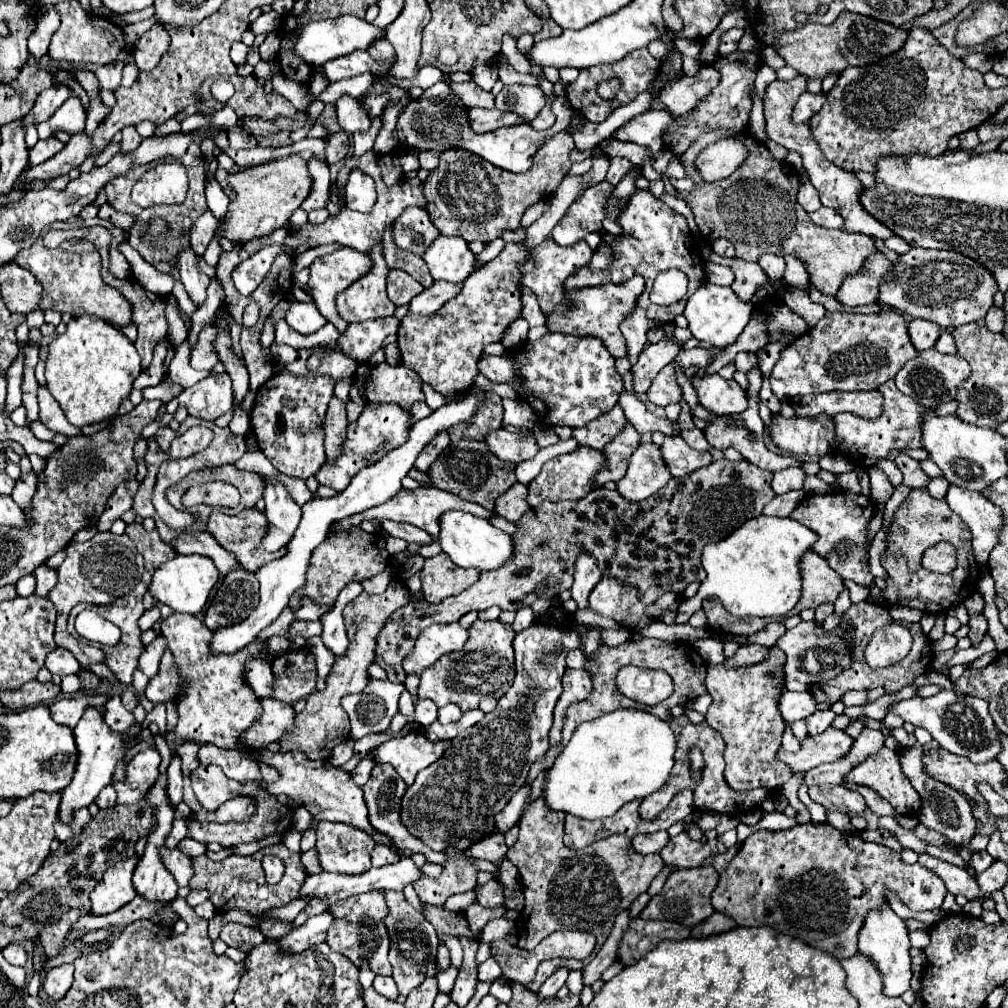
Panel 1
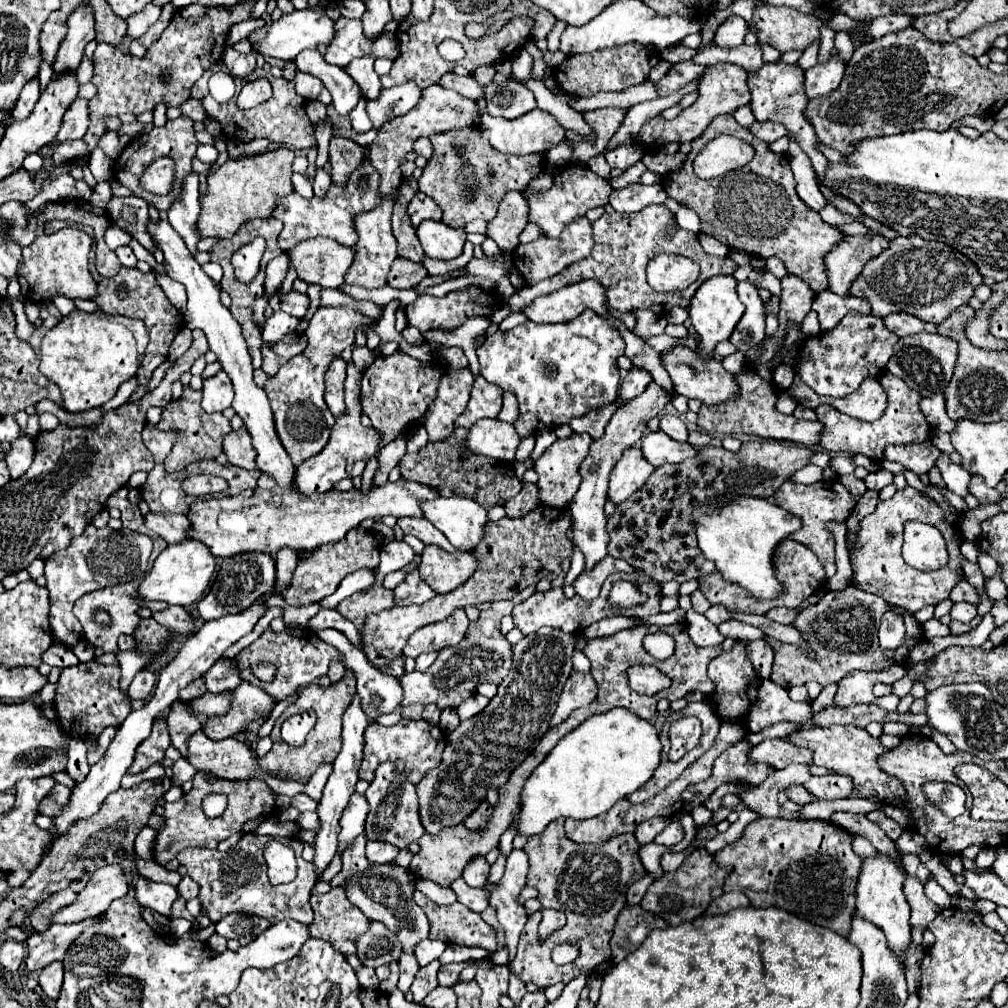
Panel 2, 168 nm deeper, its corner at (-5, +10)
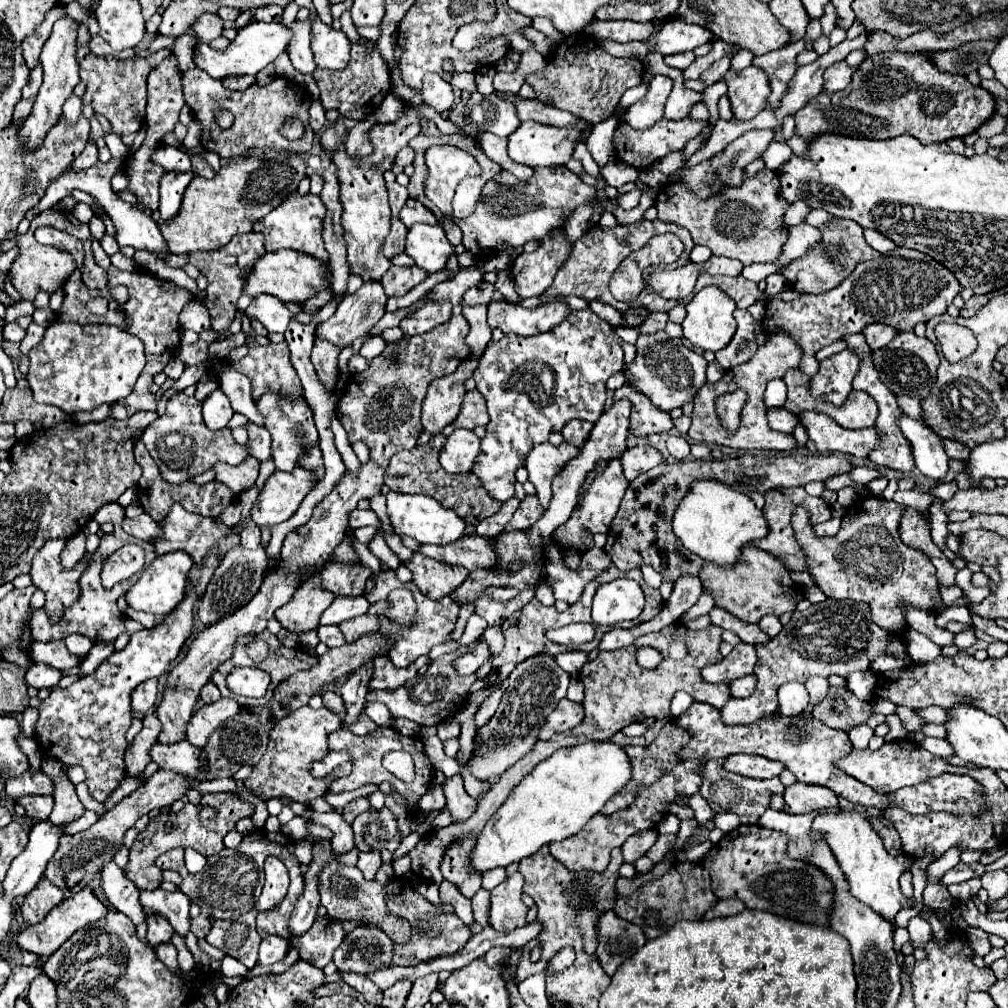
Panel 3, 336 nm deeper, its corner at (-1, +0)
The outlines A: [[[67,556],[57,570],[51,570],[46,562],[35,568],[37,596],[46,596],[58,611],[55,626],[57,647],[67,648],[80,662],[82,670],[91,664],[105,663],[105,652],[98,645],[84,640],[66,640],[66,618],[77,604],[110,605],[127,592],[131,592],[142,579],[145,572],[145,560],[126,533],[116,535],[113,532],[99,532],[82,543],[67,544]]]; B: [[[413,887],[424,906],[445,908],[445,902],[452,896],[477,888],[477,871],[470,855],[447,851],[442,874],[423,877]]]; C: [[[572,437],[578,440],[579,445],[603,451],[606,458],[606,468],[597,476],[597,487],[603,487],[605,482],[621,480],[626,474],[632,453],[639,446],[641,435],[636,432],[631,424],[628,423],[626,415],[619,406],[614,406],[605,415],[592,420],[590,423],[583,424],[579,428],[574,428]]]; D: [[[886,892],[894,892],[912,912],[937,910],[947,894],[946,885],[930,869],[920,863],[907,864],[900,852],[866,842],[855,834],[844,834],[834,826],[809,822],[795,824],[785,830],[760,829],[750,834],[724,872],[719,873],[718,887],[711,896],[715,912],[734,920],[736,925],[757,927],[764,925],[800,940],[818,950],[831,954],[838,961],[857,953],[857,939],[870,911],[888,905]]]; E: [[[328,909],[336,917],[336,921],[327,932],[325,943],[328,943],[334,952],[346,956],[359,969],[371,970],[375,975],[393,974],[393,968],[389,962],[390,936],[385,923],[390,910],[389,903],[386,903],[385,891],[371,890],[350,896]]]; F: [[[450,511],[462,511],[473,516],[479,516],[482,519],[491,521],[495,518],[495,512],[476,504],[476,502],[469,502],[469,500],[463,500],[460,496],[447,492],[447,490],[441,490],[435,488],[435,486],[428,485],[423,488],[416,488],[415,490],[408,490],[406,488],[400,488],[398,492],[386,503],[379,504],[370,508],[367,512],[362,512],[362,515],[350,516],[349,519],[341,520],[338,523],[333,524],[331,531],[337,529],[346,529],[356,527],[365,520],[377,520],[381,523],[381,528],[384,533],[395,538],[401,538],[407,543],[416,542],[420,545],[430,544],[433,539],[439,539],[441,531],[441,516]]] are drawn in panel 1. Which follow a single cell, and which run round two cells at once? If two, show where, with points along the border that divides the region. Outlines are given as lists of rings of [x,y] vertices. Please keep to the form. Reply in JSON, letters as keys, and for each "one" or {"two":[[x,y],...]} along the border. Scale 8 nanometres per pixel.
{"A":{"two":[[57,570],[57,583],[47,596]]},"B":"one","C":{"two":[[628,425],[614,437],[603,450]]},"D":"one","E":"one","F":{"two":[[381,522],[384,518],[408,522],[421,527],[432,539]]}}

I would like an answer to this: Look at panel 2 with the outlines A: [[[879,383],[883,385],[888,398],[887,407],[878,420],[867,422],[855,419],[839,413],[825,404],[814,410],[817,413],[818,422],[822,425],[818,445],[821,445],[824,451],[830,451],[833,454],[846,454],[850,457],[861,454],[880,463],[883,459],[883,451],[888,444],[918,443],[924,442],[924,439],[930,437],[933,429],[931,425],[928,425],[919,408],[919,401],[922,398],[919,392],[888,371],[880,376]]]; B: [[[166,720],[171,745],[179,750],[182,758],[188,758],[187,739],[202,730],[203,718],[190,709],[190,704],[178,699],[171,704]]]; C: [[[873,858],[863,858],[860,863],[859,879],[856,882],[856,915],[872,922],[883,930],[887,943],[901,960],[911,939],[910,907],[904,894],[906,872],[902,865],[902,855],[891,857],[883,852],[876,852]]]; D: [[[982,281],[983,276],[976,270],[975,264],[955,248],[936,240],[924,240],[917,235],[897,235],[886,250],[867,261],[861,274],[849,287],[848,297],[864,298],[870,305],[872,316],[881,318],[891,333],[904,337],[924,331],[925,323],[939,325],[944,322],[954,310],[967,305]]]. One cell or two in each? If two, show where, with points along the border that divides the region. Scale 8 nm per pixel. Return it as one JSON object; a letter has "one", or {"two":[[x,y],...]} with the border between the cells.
{"A":"one","B":"one","C":"one","D":{"two":[[882,319],[889,313],[900,311],[914,315],[924,323]]}}

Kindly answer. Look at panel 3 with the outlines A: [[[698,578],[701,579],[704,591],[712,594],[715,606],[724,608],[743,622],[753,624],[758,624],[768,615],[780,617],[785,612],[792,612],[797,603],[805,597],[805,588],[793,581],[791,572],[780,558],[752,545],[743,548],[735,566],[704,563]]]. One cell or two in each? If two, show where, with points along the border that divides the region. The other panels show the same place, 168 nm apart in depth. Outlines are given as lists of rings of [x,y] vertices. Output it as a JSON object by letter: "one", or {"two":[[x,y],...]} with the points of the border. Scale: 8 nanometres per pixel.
{"A":"one"}

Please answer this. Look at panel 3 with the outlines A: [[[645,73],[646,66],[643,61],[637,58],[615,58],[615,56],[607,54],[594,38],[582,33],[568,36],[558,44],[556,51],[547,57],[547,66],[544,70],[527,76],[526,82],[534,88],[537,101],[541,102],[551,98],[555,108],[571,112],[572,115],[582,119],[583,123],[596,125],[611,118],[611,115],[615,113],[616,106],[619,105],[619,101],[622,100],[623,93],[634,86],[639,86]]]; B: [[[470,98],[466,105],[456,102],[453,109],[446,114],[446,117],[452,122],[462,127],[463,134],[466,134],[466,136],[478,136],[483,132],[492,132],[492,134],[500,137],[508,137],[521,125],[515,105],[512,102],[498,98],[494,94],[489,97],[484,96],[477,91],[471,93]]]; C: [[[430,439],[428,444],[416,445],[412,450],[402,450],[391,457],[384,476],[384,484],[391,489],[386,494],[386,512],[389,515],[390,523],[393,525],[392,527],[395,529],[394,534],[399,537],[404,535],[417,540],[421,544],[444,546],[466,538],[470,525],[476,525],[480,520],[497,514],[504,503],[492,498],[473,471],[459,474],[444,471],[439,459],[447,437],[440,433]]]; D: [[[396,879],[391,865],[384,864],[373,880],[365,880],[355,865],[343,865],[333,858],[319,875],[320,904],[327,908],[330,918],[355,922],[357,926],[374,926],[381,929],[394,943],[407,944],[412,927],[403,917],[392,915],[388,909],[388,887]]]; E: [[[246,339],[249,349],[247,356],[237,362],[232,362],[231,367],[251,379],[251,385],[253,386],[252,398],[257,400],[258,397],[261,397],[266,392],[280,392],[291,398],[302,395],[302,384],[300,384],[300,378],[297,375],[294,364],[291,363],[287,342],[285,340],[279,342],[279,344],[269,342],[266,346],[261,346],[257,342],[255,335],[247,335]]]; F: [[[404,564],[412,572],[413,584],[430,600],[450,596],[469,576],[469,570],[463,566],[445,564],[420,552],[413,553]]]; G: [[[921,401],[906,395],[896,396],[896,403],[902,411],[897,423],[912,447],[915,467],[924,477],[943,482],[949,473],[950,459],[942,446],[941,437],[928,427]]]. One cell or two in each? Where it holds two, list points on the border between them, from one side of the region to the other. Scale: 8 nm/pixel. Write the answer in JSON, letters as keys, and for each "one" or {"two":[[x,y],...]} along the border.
{"A":"one","B":"one","C":{"two":[[391,491],[426,493],[444,507],[454,510],[469,525]]},"D":"one","E":"one","F":"one","G":{"two":[[902,414],[912,416],[926,425]]}}

